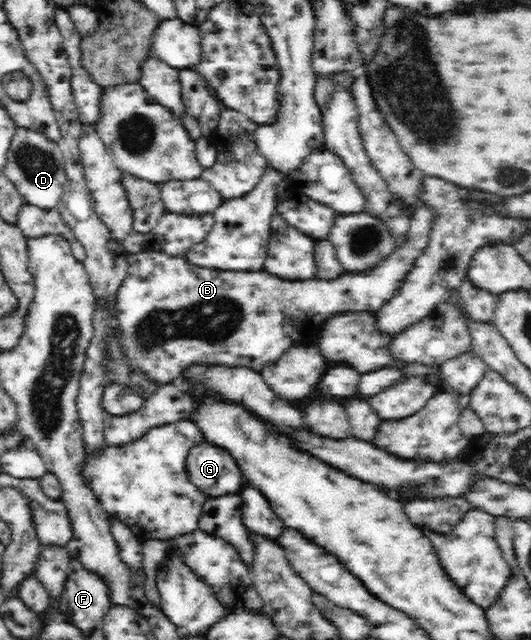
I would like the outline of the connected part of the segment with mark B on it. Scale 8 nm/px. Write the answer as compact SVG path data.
M423 204L421 208L412 212L405 236L402 237L402 240L399 240L397 246L392 251L388 252L388 254L380 260L380 263L362 271L347 271L343 276L337 277L335 280L314 278L314 280L296 280L292 282L292 280L282 280L282 278L278 278L276 274L268 274L264 269L256 271L228 271L194 266L194 264L188 264L188 262L184 260L184 256L170 256L168 253L162 251L144 249L139 253L129 253L127 256L130 262L128 275L117 296L117 320L119 320L119 325L123 329L124 341L128 344L127 352L130 352L131 364L143 368L148 373L148 376L151 376L152 380L166 384L170 383L174 377L179 375L184 368L193 365L228 366L228 368L236 368L236 366L246 366L246 368L248 368L248 366L250 366L250 369L261 373L267 370L268 367L271 367L271 364L274 364L282 355L290 350L290 348L286 348L286 336L292 338L292 332L290 332L290 330L296 330L296 328L294 328L296 324L292 324L292 322L308 322L308 320L310 320L308 316L314 316L314 314L318 314L318 322L347 312L376 314L388 300L396 294L396 291L398 291L400 286L404 283L410 270L414 268L416 259L427 250L428 244L430 244L432 230L434 230L436 222L439 222L440 216L442 215L440 209L436 209L435 205Z

